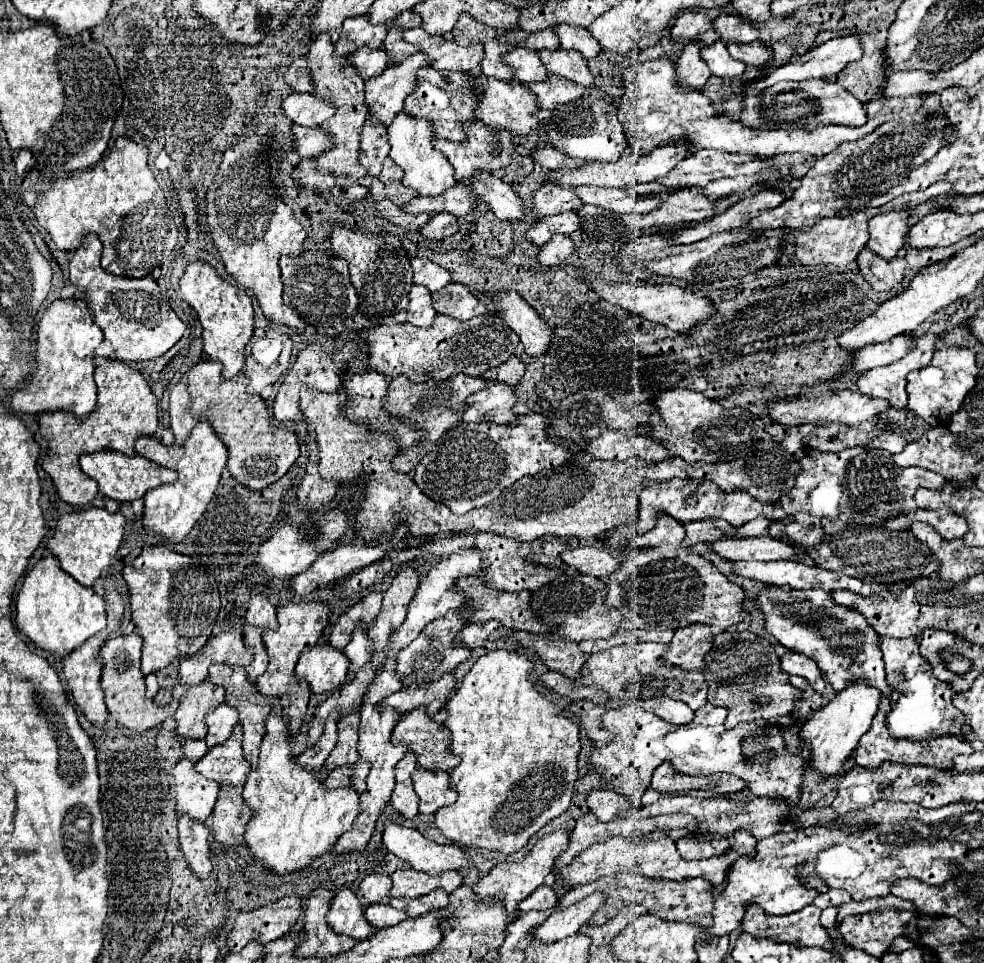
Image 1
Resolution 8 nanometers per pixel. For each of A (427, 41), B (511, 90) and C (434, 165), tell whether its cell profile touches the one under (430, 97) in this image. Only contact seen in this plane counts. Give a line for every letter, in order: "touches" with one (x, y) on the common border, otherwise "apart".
A: touches (449, 69)
B: touches (481, 95)
C: touches (422, 117)

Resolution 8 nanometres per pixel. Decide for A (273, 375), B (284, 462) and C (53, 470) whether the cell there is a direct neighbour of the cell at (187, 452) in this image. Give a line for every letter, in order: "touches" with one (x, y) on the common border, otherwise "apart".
A: apart
B: touches (214, 433)
C: touches (137, 437)

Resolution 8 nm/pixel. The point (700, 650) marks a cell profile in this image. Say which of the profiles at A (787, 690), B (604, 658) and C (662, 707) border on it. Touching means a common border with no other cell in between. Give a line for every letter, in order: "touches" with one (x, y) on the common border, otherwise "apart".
A: touches (708, 650)
B: touches (674, 664)
C: apart

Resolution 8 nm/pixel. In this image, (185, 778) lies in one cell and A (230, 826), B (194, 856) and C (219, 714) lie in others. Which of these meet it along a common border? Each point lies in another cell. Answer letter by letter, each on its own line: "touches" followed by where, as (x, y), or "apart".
A: touches (213, 780)
B: touches (192, 819)
C: apart

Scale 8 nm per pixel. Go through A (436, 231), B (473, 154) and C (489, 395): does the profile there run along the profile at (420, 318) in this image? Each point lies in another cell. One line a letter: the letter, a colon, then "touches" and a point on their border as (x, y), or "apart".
A: apart
B: apart
C: apart

